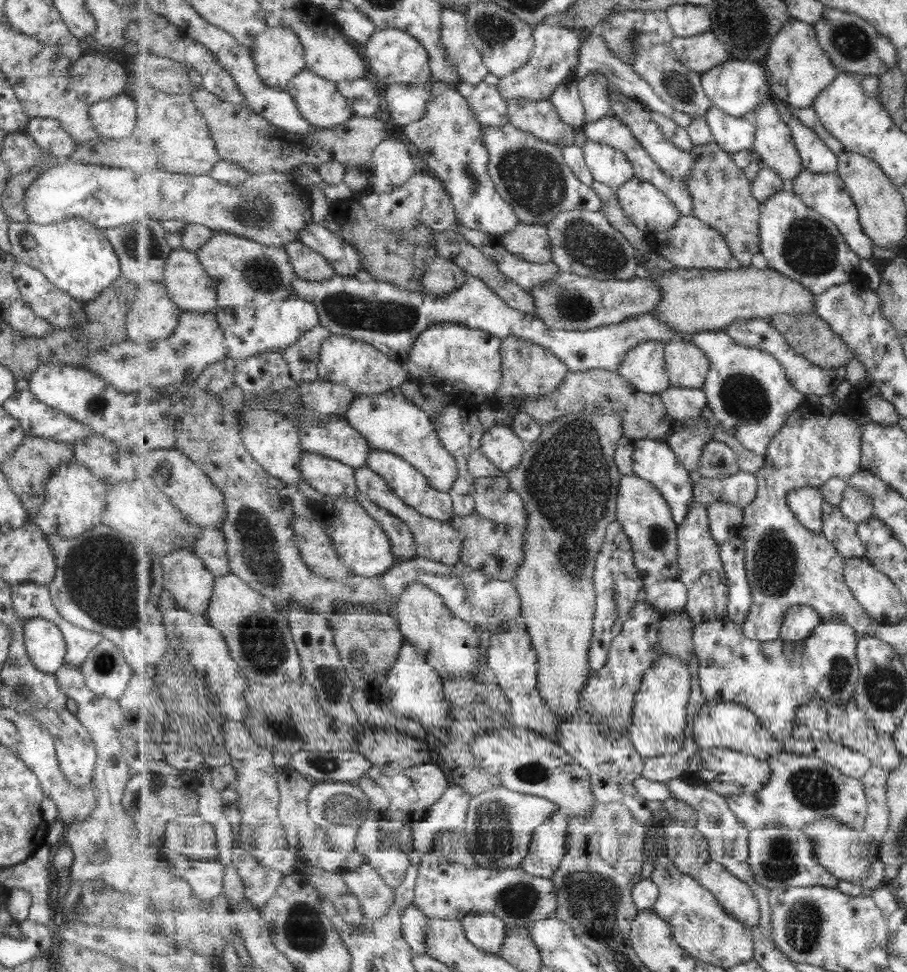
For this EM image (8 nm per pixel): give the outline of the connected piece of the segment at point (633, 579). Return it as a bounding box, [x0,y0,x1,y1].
[590,521,644,671]

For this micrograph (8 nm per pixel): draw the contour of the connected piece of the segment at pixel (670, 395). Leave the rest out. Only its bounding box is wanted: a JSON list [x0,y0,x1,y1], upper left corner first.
[660,386,709,422]

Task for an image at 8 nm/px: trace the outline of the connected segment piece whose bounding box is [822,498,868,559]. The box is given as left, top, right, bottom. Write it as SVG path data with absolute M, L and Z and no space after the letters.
M824 501L824 523L822 532L833 542L841 556L861 558L868 552L858 532L858 524L849 520L840 507Z

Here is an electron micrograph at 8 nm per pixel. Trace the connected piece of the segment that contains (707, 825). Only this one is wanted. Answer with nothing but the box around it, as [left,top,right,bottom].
[633,777,774,946]

